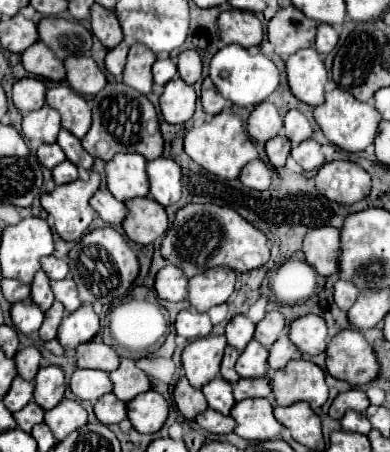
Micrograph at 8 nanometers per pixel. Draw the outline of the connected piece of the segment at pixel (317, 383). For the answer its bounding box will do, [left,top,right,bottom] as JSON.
[269,360,329,410]

